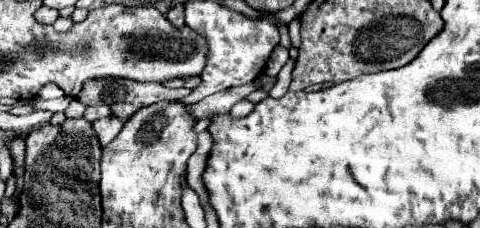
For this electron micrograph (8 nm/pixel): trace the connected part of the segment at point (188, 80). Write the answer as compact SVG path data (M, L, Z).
M181 77L181 79L171 79L171 81L165 81L163 83L165 87L187 87L187 89L193 89L199 85L199 77Z

